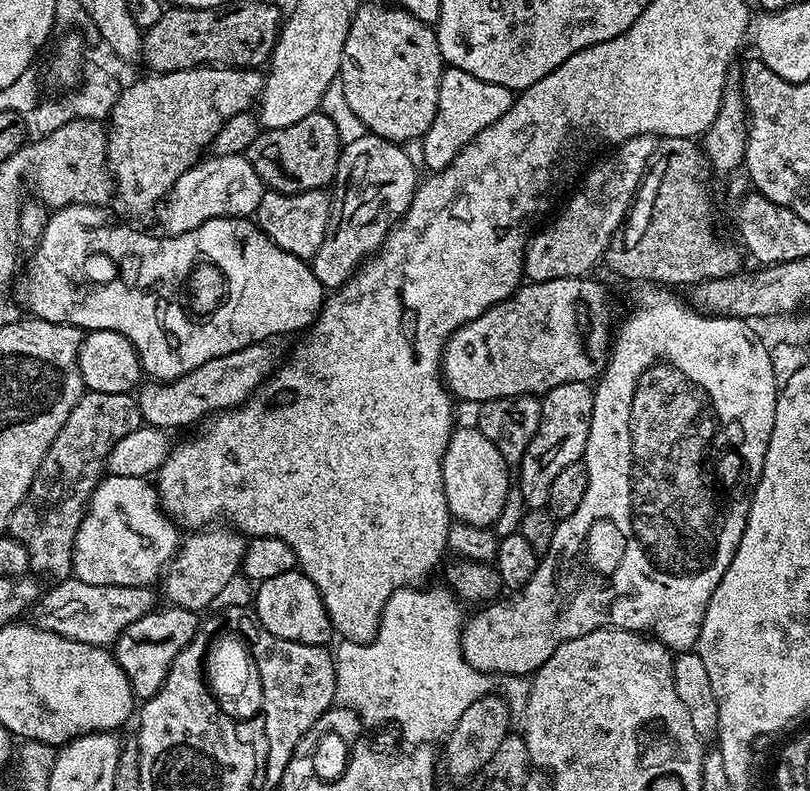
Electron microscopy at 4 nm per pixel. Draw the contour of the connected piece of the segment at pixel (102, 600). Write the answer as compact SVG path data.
M75 578L61 580L51 587L36 601L30 612L31 619L37 628L83 644L115 645L122 630L126 630L130 622L138 622L138 618L150 614L158 604L151 587L90 586L90 582Z

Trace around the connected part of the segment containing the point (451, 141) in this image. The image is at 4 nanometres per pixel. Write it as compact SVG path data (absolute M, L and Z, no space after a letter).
M445 67L440 75L438 86L438 110L434 114L434 122L430 122L430 130L422 137L424 146L424 168L429 173L441 172L461 152L469 142L475 140L486 126L498 122L506 110L510 110L514 99L513 89L497 86L495 82L482 82L482 78L474 78L474 74L466 74L466 70Z

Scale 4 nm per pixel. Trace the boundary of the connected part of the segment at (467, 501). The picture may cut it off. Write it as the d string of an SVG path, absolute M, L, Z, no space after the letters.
M470 425L457 427L447 444L443 456L443 489L446 490L448 511L459 523L493 527L505 508L512 481L508 476L510 466L501 452L479 428Z

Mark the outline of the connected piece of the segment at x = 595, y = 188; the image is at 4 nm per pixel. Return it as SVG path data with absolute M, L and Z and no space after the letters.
M635 136L619 145L611 154L605 155L601 164L593 163L587 169L583 177L584 185L582 180L579 187L567 197L568 205L561 210L560 217L545 232L537 231L529 239L524 252L524 274L529 281L583 276L591 273L596 263L599 265L603 261L604 251L624 223L628 207L632 205L636 189L644 177L644 170L657 147L657 137Z

